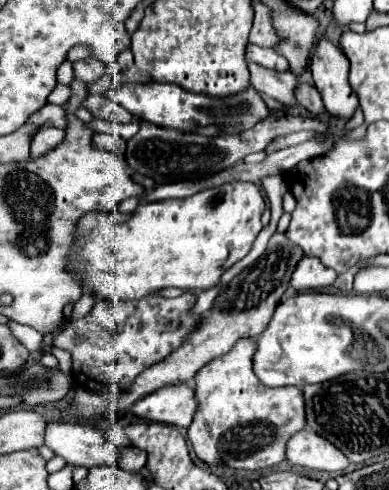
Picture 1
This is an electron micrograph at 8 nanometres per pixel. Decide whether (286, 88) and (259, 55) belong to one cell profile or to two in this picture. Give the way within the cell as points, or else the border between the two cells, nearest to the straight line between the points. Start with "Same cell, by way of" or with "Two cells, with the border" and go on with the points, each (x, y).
Two cells, with the border (249, 64), (255, 63), (256, 65), (261, 65), (262, 67), (268, 69), (288, 73)

